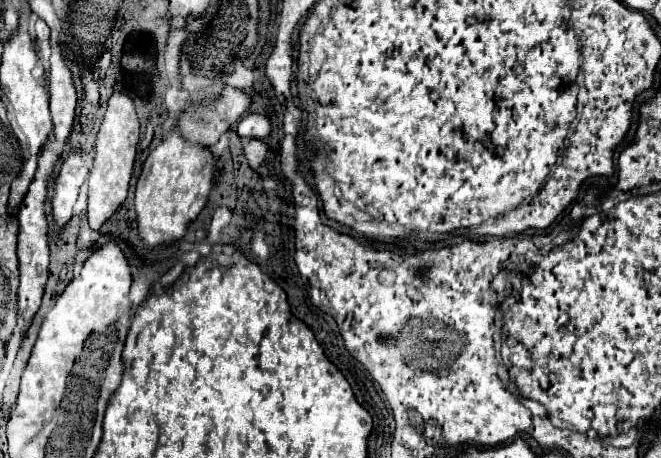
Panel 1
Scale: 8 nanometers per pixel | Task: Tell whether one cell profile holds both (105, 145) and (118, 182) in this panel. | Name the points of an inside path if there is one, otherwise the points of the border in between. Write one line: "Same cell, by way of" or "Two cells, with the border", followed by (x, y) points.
Same cell, by way of (114, 164)

